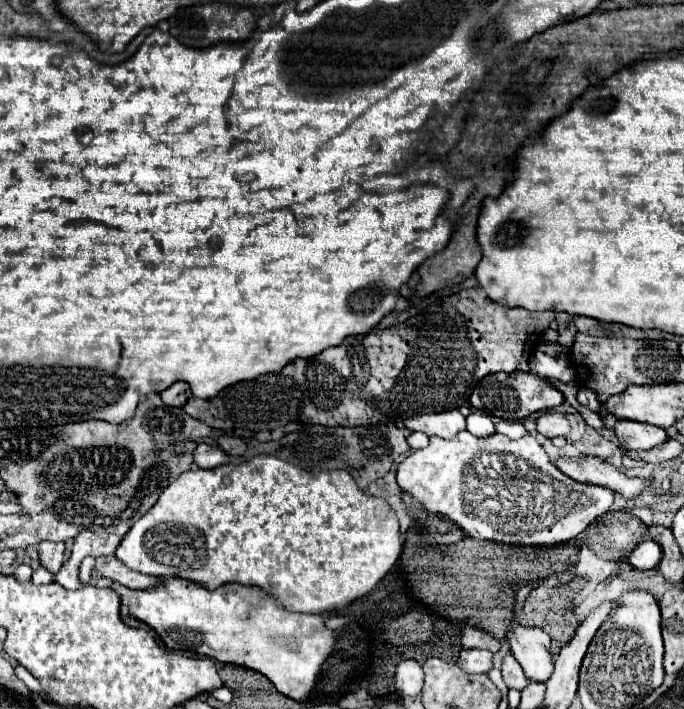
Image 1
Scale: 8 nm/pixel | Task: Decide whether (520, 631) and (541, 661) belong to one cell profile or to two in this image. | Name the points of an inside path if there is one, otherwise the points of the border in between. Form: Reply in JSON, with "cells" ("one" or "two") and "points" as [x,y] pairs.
{"cells":"one","points":[[533,646]]}

